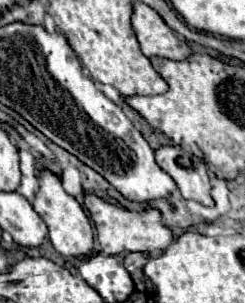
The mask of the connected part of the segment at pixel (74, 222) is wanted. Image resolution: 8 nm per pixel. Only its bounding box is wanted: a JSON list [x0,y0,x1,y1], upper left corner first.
[32,169,94,257]

